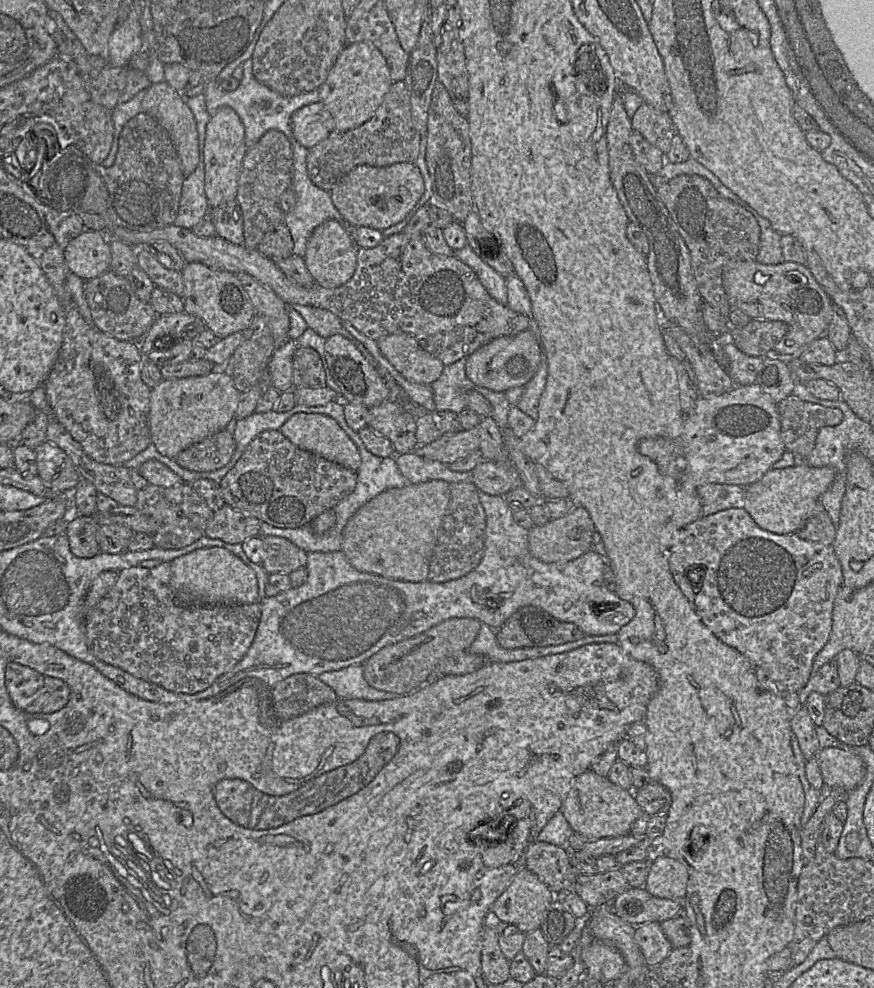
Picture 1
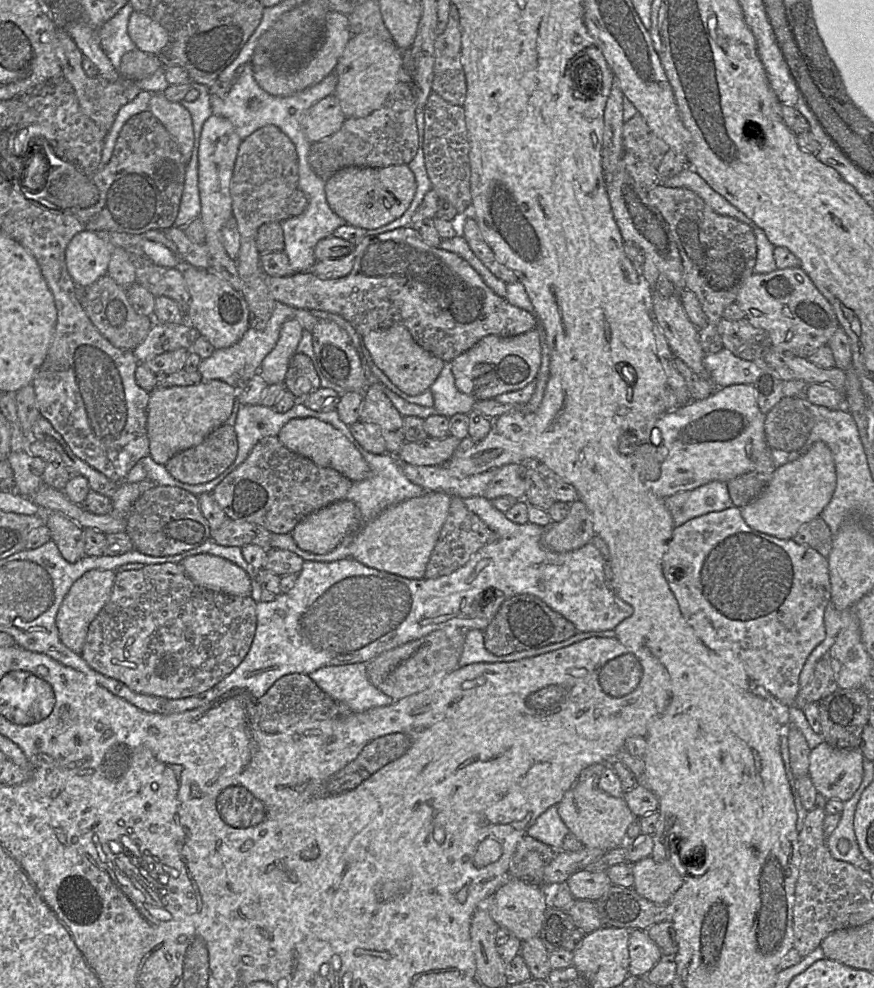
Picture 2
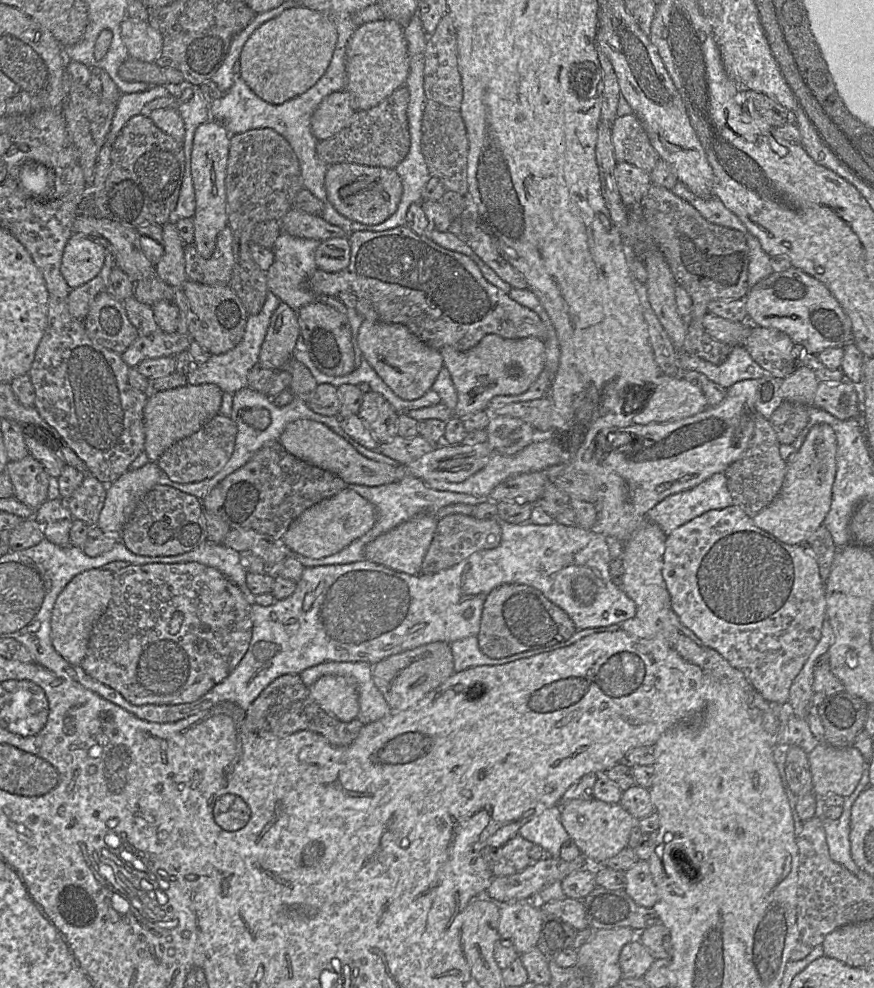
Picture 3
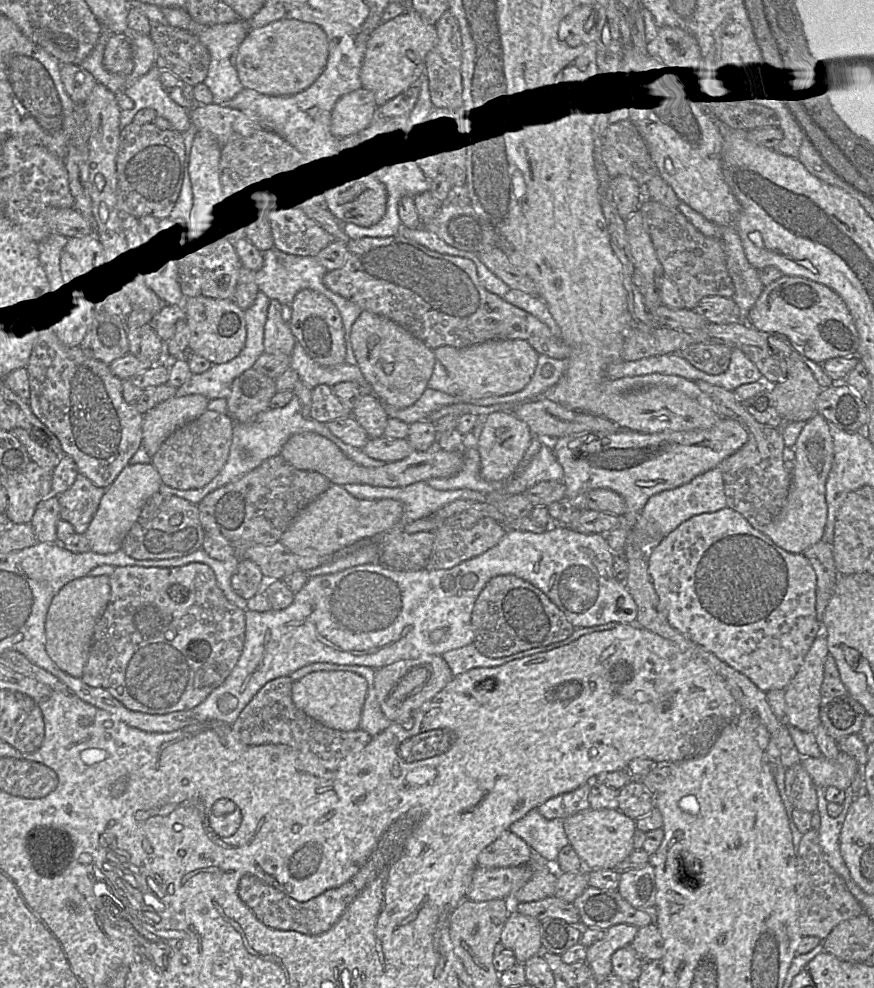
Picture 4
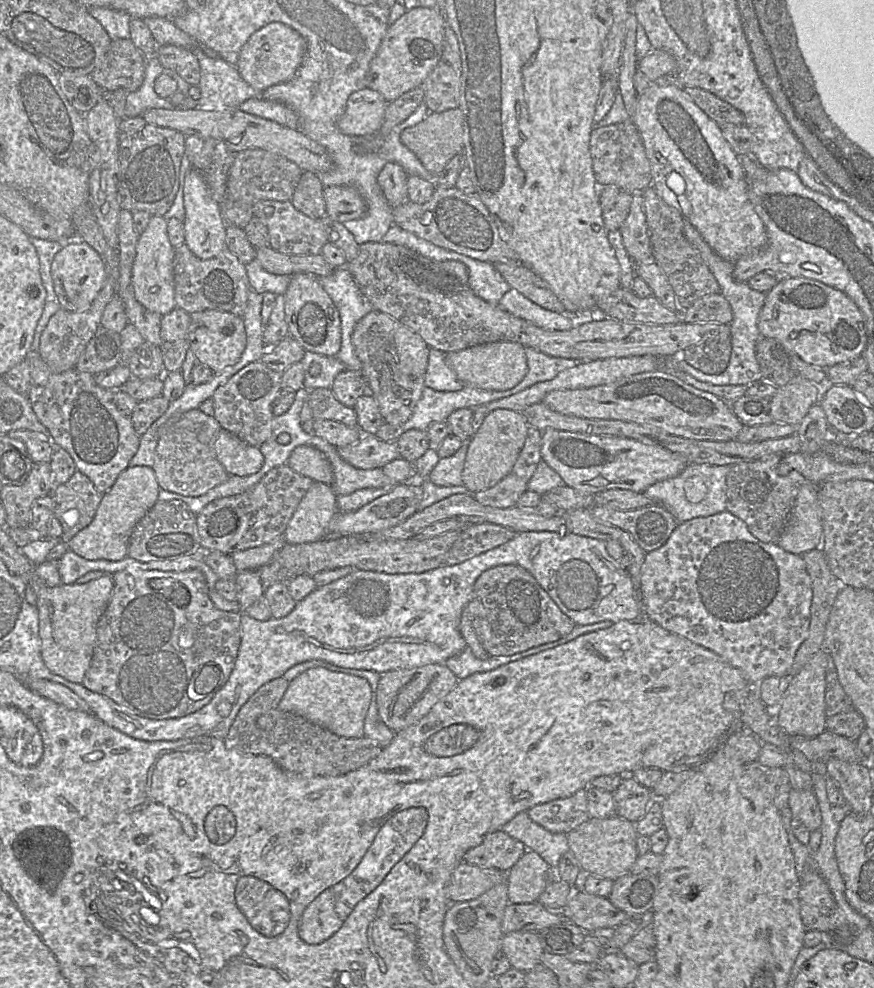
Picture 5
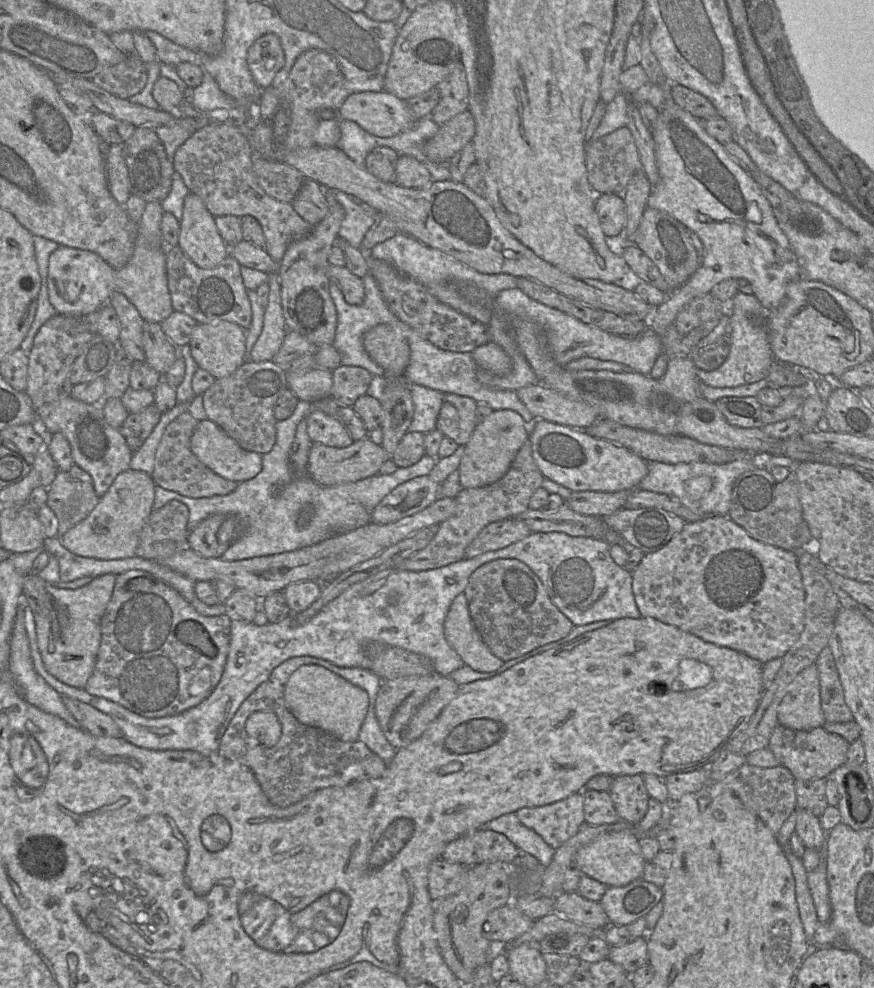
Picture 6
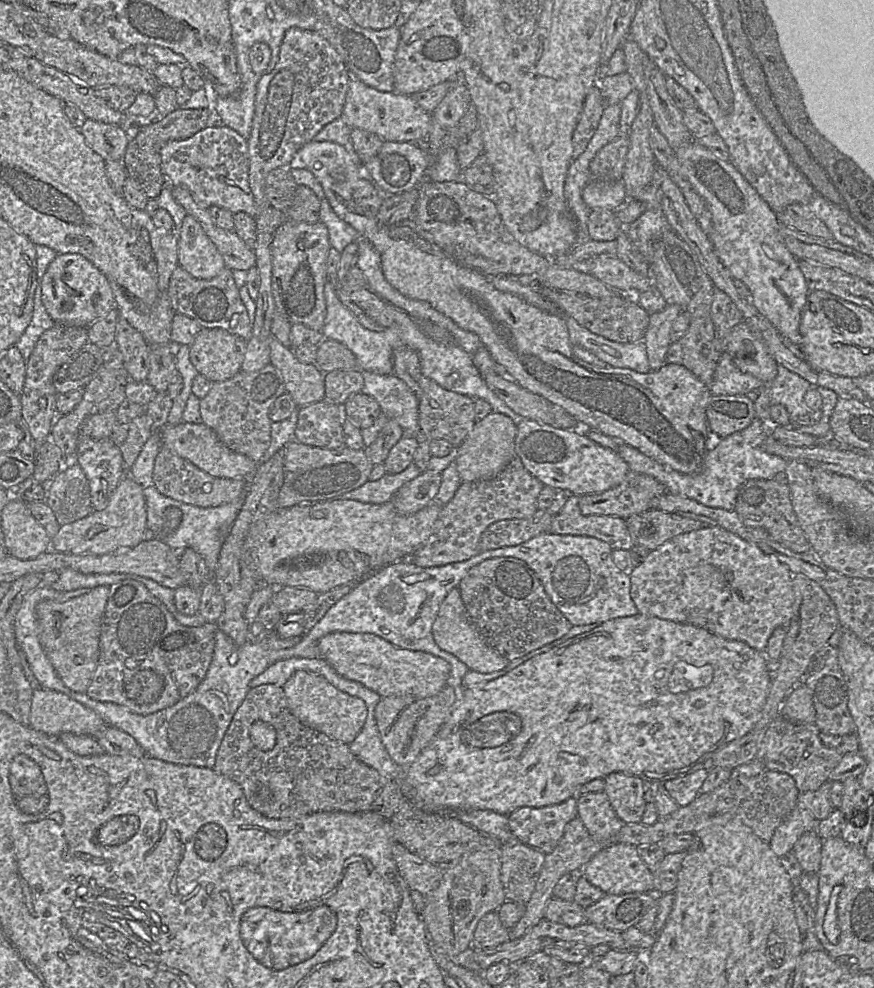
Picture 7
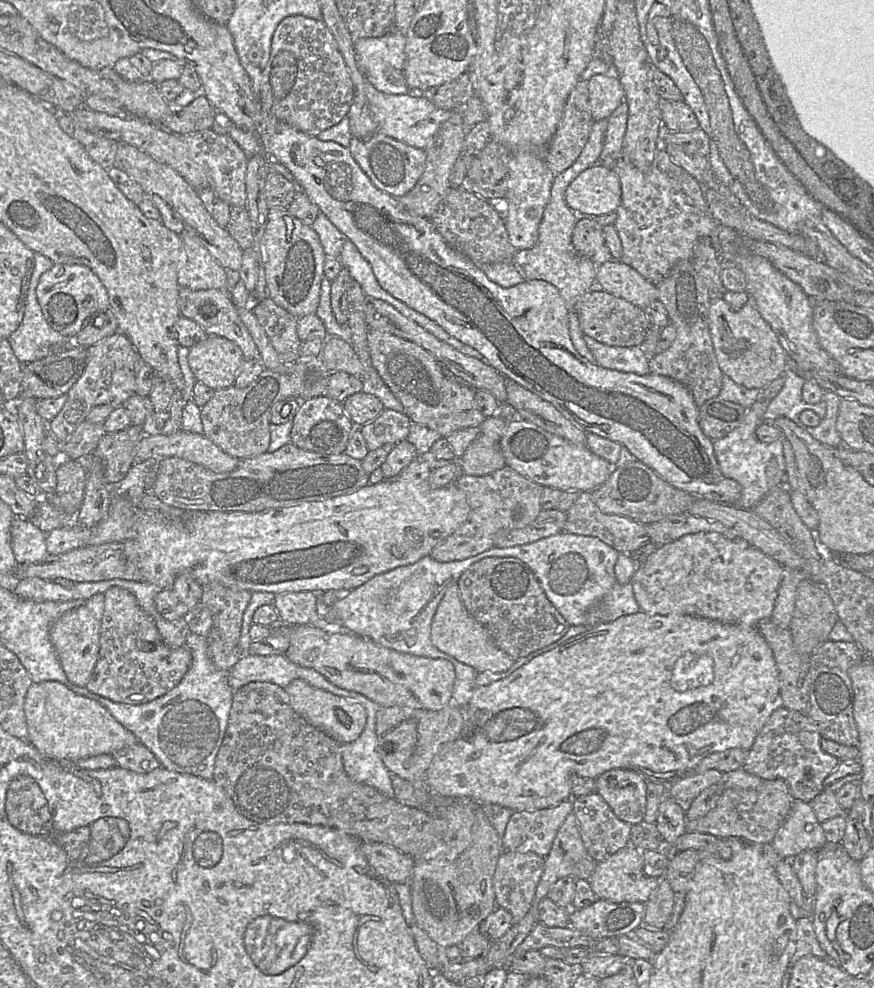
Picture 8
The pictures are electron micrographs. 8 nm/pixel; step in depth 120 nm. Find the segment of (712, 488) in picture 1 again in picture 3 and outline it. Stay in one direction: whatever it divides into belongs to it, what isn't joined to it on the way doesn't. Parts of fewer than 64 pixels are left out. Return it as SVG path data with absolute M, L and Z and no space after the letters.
M716 473L695 487L667 496L645 515L656 523L665 535L710 510L721 510L732 505L724 473Z

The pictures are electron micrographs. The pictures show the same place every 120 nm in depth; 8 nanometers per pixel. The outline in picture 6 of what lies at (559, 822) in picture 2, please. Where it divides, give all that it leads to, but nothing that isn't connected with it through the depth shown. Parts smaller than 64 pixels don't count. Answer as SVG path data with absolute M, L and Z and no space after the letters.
M514 812L495 818L483 827L503 833L521 853L535 857L545 868L552 861L555 849L535 831L524 826Z

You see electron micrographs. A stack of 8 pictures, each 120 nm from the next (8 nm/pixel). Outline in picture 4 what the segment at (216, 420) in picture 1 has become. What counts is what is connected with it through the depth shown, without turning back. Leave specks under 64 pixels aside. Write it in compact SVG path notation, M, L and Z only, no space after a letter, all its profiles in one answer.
M200 394L172 397L148 410L142 419L142 445L152 458L162 443L178 428L197 419L207 409L209 399Z

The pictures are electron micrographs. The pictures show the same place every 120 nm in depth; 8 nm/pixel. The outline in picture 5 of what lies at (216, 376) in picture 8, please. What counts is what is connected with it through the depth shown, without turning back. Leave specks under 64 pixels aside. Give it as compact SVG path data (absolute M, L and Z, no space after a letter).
M204 310L190 315L187 340L197 363L208 366L214 373L219 373L226 367L236 364L246 347L243 317L220 310Z

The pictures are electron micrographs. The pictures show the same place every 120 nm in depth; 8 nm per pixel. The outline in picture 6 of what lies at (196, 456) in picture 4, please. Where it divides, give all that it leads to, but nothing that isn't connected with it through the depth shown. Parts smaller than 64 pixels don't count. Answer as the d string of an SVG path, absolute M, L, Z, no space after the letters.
M184 412L167 426L156 450L155 466L151 476L156 485L187 497L227 495L233 492L239 483L217 475L201 463L191 451L190 440L197 423L190 413Z

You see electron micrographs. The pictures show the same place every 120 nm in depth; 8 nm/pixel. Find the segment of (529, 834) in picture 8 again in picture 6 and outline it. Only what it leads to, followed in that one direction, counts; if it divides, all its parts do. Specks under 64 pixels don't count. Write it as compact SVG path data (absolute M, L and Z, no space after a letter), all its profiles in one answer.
M584 795L569 797L539 807L523 807L515 812L520 822L539 834L553 849L573 837L585 822Z

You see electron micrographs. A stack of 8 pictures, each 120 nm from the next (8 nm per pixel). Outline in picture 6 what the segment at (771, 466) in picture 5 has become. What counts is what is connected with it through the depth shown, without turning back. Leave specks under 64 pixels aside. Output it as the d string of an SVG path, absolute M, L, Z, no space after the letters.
M754 468L740 475L733 485L728 517L755 540L783 550L803 550L811 540L802 516L799 485L793 471L781 482L773 478L770 470L763 468Z

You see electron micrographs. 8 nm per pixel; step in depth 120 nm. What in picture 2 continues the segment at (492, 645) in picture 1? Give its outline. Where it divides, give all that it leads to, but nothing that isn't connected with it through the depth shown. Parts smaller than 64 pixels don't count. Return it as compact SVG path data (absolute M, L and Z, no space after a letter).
M470 629L466 631L465 643L460 656L458 667L467 666L474 663L497 663L497 662L514 662L525 658L532 658L548 652L552 652L573 643L592 638L616 638L615 630L577 632L571 638L562 642L550 644L540 649L515 652L509 655L496 656L490 653L484 646L484 633L481 630Z

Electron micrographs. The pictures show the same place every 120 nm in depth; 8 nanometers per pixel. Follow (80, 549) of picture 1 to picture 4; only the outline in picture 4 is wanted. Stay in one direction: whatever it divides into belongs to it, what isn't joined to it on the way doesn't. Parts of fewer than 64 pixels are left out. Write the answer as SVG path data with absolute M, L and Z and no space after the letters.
M58 495L40 501L30 522L38 542L57 543L56 524L60 520Z

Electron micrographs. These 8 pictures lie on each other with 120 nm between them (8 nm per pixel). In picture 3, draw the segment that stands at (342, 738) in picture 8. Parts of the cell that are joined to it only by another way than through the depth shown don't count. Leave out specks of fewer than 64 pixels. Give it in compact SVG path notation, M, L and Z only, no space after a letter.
M325 675L308 689L314 701L338 720L350 722L357 717L359 694L352 680L339 675Z

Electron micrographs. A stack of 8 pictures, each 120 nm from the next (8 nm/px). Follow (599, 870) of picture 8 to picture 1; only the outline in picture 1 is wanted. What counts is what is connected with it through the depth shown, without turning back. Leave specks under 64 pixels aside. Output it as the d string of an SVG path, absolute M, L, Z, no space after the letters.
M591 769L575 778L560 810L572 831L583 834L589 840L626 835L643 813L632 790L617 786L608 777L600 776Z

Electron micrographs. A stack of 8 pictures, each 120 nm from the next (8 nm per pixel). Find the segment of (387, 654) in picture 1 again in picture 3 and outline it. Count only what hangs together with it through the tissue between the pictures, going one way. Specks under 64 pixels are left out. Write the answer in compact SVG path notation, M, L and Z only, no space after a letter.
M441 641L432 642L389 656L373 665L373 681L392 712L402 711L414 706L454 673L450 644Z

